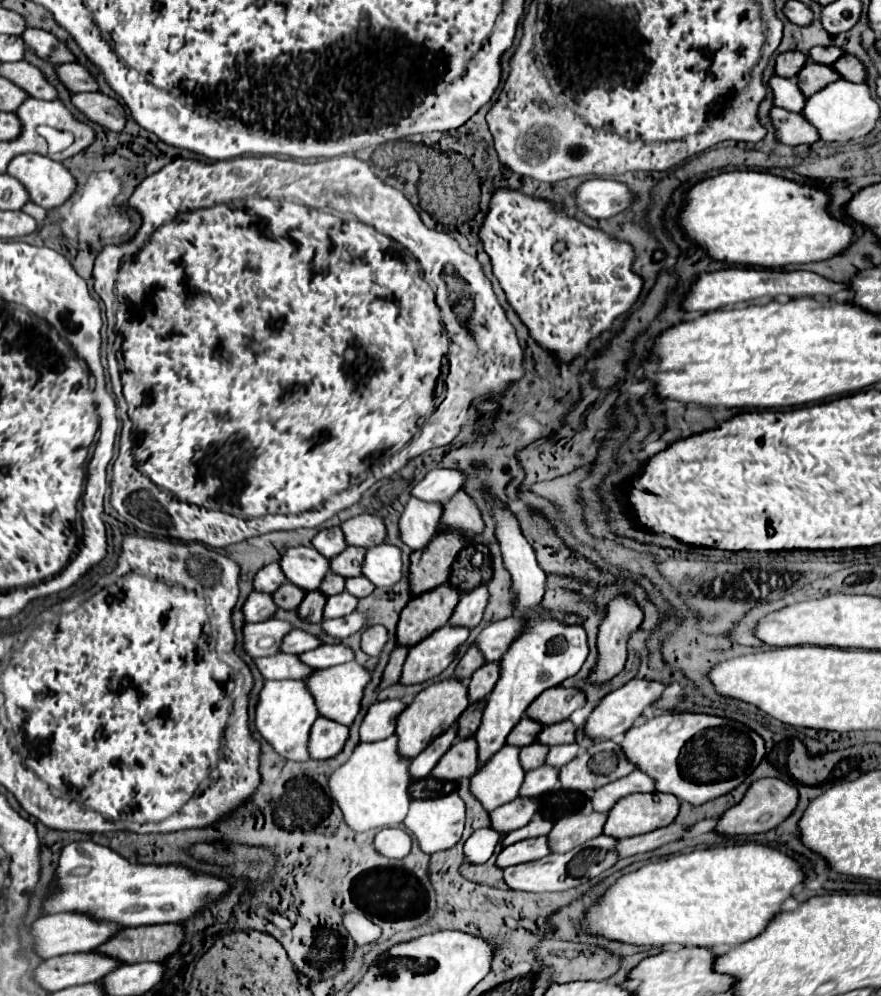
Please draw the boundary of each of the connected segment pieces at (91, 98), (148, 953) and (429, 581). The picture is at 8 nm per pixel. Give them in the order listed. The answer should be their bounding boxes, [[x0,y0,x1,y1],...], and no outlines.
[[71,92,125,132],[95,924,183,964],[409,532,469,596]]

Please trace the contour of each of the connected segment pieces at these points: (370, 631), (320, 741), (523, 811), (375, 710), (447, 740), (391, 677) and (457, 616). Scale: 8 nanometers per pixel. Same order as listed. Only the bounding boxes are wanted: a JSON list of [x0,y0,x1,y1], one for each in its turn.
[[361,626,387,656],[309,718,349,760],[491,798,537,834],[359,700,405,742],[411,728,457,780],[375,646,409,692],[449,586,487,628]]

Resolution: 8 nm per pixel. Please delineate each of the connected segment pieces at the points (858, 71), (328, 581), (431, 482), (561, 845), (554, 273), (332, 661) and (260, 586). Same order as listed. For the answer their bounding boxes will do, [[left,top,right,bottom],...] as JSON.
[[833,56,865,82],[319,572,345,596],[411,468,463,504],[547,812,607,852],[479,192,643,362],[299,644,353,670],[253,564,285,594]]

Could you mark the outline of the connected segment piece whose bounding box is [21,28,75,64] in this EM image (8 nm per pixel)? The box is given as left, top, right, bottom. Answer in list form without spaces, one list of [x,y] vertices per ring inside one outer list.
[[[25,28],[23,34],[23,44],[43,60],[49,60],[51,64],[63,64],[63,62],[75,62],[75,56],[67,50],[65,44],[61,44],[51,32],[37,30],[37,28]]]

